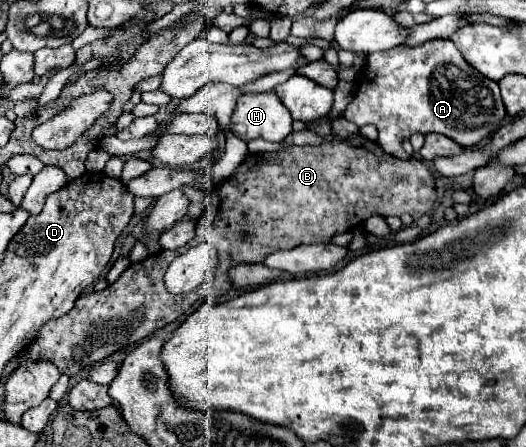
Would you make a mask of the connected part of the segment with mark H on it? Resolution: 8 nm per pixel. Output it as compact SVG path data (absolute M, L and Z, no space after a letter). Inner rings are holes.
M262 92L262 94L242 94L236 102L230 132L242 140L254 140L264 138L268 142L282 142L292 132L292 118L286 106L276 98L274 92Z

